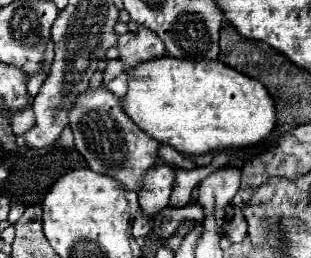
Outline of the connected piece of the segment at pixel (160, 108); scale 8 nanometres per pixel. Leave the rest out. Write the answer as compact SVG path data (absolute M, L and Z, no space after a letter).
M164 56L160 60L140 64L140 68L132 68L128 74L128 94L124 96L122 104L128 116L132 116L132 122L138 124L138 128L150 138L158 140L160 144L168 144L182 154L200 156L222 148L252 148L268 140L276 128L276 104L268 90L258 80L240 74L218 60L190 62Z

